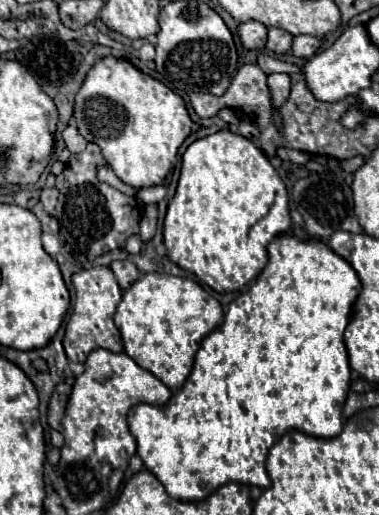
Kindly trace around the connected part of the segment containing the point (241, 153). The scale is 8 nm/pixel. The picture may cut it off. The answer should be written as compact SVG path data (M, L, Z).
M217 131L187 147L183 153L179 185L175 197L169 201L163 225L163 243L175 265L193 273L201 283L209 285L217 293L239 291L267 265L267 243L289 229L291 217L287 189L265 153L249 139L231 131Z

